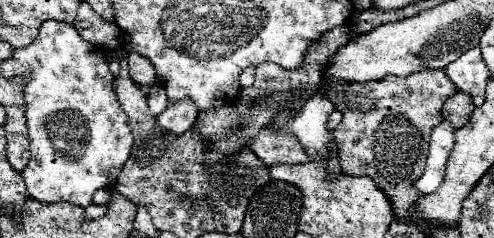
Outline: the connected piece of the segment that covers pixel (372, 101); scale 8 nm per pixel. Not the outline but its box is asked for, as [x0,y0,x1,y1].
[323,71,457,221]

